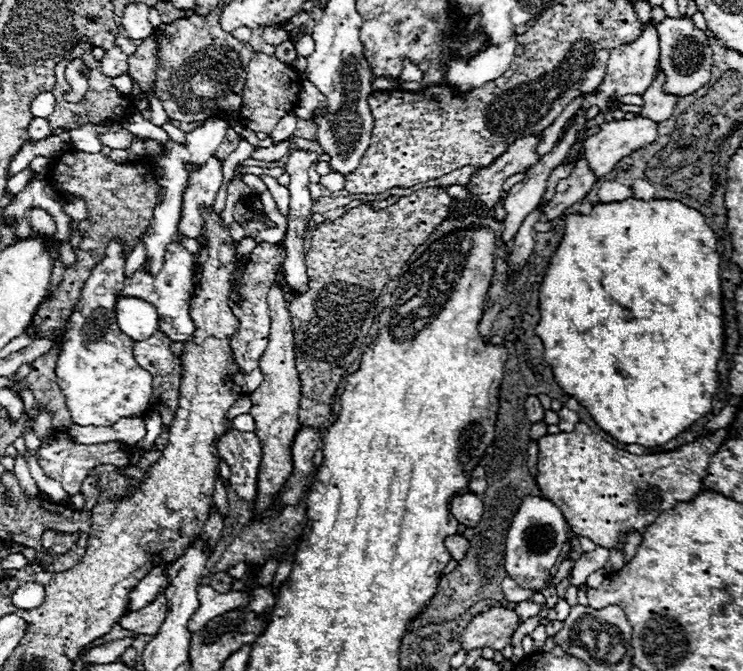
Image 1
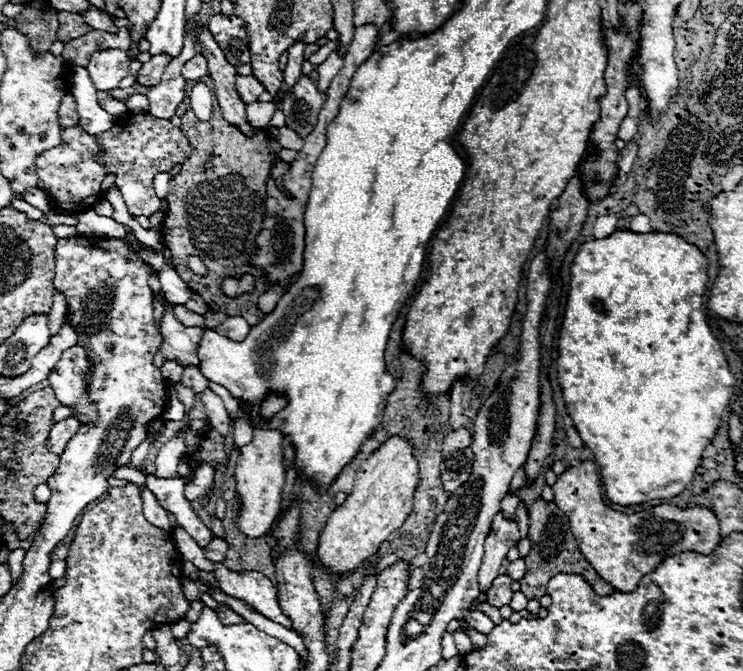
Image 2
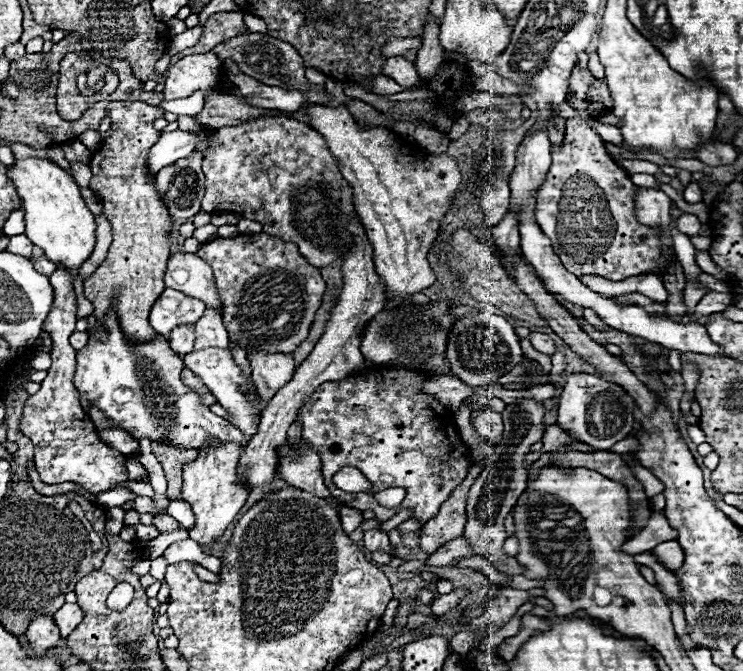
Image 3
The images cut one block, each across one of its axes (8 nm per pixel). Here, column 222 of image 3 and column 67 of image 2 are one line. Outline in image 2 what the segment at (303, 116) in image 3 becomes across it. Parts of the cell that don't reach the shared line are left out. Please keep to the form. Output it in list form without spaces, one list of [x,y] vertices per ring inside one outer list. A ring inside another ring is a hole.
[[[66,94],[60,102],[60,108],[58,108],[58,124],[62,128],[68,128],[68,126],[74,126],[78,124],[78,110],[76,110],[76,104],[74,104],[74,96]]]

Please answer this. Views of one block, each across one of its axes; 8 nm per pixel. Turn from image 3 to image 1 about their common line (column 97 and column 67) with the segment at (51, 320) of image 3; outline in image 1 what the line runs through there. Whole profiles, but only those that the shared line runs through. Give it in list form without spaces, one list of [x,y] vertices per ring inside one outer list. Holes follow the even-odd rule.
[[[52,430],[52,442],[40,444],[38,448],[38,462],[46,476],[60,482],[62,488],[68,494],[80,492],[80,484],[90,474],[92,468],[100,464],[112,464],[112,466],[128,466],[132,458],[132,446],[124,442],[102,442],[102,444],[76,444],[66,430]]]

